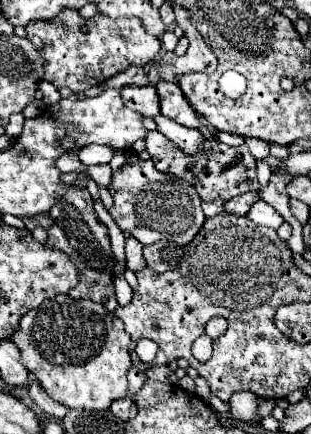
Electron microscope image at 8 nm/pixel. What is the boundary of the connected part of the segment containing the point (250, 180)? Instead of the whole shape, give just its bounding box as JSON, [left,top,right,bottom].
[146,131,260,205]

